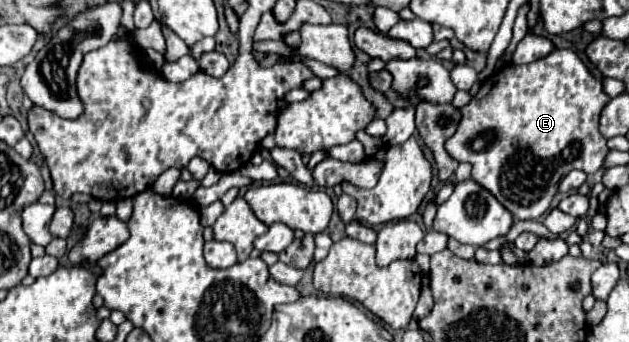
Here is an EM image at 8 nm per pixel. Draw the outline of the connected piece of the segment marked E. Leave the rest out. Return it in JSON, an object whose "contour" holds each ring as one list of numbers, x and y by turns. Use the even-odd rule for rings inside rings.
{"contour":[[555,49,547,57,527,65,507,63,497,75,487,77,471,103,461,109,463,119,457,133,445,143,445,149,453,159,471,163,473,179,487,187,507,211,519,219,537,219,549,209,557,193,557,183,571,169,585,173,601,169,609,147,607,139,599,133,599,113,609,99,611,97,603,93,601,81,587,71,571,49]]}

